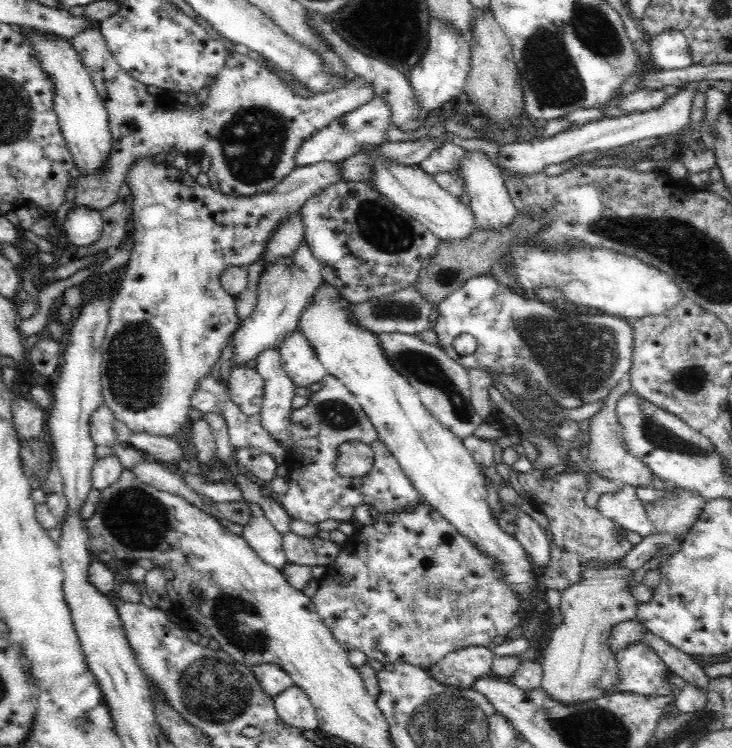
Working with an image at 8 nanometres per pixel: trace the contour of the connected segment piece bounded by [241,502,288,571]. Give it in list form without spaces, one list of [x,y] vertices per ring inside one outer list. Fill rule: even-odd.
[[[250,504],[250,520],[243,526],[241,537],[262,561],[282,571],[288,560],[282,546],[282,536],[264,516],[261,506]]]

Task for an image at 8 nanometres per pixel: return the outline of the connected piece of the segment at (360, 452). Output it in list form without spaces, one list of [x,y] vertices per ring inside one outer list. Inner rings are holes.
[[[346,441],[337,446],[335,469],[341,480],[357,480],[374,467],[374,450],[360,441]]]

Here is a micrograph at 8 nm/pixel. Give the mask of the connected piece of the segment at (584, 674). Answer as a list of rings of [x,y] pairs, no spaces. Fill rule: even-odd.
[[[623,559],[617,561],[608,566],[602,566],[601,561],[598,566],[588,568],[577,583],[561,592],[562,622],[549,634],[539,661],[543,668],[541,687],[552,700],[566,706],[596,700],[604,694],[620,693],[618,665],[608,647],[608,638],[616,623],[637,618],[639,603],[624,587],[632,573],[624,567]]]

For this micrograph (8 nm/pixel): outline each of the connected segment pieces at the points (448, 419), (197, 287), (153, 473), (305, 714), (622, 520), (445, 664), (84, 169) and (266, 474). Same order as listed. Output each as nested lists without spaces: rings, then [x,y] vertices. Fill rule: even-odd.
[[[384,333],[379,335],[378,341],[389,365],[416,389],[422,404],[436,421],[461,441],[474,435],[474,431],[484,422],[470,402],[471,382],[464,366],[450,358],[440,347],[422,341],[418,334]]]
[[[152,156],[148,158],[142,158],[138,162],[134,162],[126,174],[125,182],[130,187],[130,194],[133,197],[133,248],[129,257],[129,261],[126,263],[126,270],[124,270],[124,278],[120,282],[120,290],[116,291],[116,294],[112,298],[109,324],[107,327],[106,337],[104,338],[102,355],[102,373],[101,373],[101,393],[103,396],[103,404],[112,409],[115,414],[115,419],[123,422],[132,433],[146,433],[150,437],[163,437],[172,439],[177,434],[183,434],[183,432],[189,428],[192,424],[192,420],[189,419],[190,408],[192,408],[192,394],[196,390],[196,384],[211,376],[212,369],[222,357],[224,348],[229,344],[230,340],[233,340],[235,333],[241,326],[239,322],[235,297],[232,297],[224,287],[221,286],[220,274],[230,268],[230,266],[247,267],[252,264],[258,256],[263,253],[267,240],[272,236],[272,233],[279,227],[279,224],[286,218],[291,217],[294,214],[300,212],[302,205],[312,195],[318,194],[320,190],[328,188],[328,185],[334,184],[334,182],[342,181],[340,177],[340,171],[338,171],[338,164],[336,161],[324,161],[319,162],[316,165],[308,165],[303,167],[296,167],[292,169],[292,172],[288,174],[286,178],[282,179],[274,189],[270,191],[259,192],[249,197],[228,196],[222,194],[218,190],[214,190],[212,187],[204,187],[192,179],[187,171],[180,171],[170,165],[169,162],[153,163]]]
[[[145,461],[130,469],[137,481],[151,485],[158,491],[165,491],[186,499],[190,504],[205,511],[202,497],[196,494],[178,474],[171,472],[168,465],[157,461]]]
[[[292,685],[273,698],[279,717],[290,727],[303,730],[319,728],[316,709],[309,696],[298,685]]]
[[[625,484],[619,492],[604,493],[594,509],[624,530],[645,537],[652,532],[652,523],[644,502],[638,499],[635,487]]]
[[[465,646],[446,654],[440,662],[431,665],[428,672],[436,682],[470,688],[477,678],[491,675],[494,657],[492,647]]]
[[[29,29],[27,32],[27,40],[33,46],[40,66],[44,69],[44,72],[50,79],[50,83],[54,86],[53,107],[63,137],[72,153],[73,164],[77,166],[82,175],[86,173],[90,173],[91,175],[92,173],[97,173],[100,169],[103,171],[105,169],[104,163],[108,160],[111,151],[112,133],[109,129],[106,107],[96,91],[92,77],[90,77],[88,70],[84,67],[80,53],[76,51],[69,41],[56,39],[56,37],[48,39],[48,35],[44,31],[36,29]]]
[[[240,448],[240,450],[234,450],[233,454],[237,466],[244,468],[245,471],[250,471],[258,480],[265,482],[265,485],[268,486],[275,478],[278,465],[269,454],[257,448]]]

